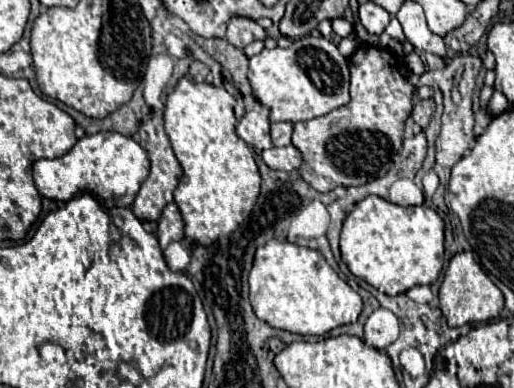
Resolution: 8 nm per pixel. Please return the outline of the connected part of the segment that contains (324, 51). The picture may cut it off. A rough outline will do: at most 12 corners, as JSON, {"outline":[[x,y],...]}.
{"outline":[[325,37],[263,49],[247,75],[269,121],[349,103],[349,63]]}

